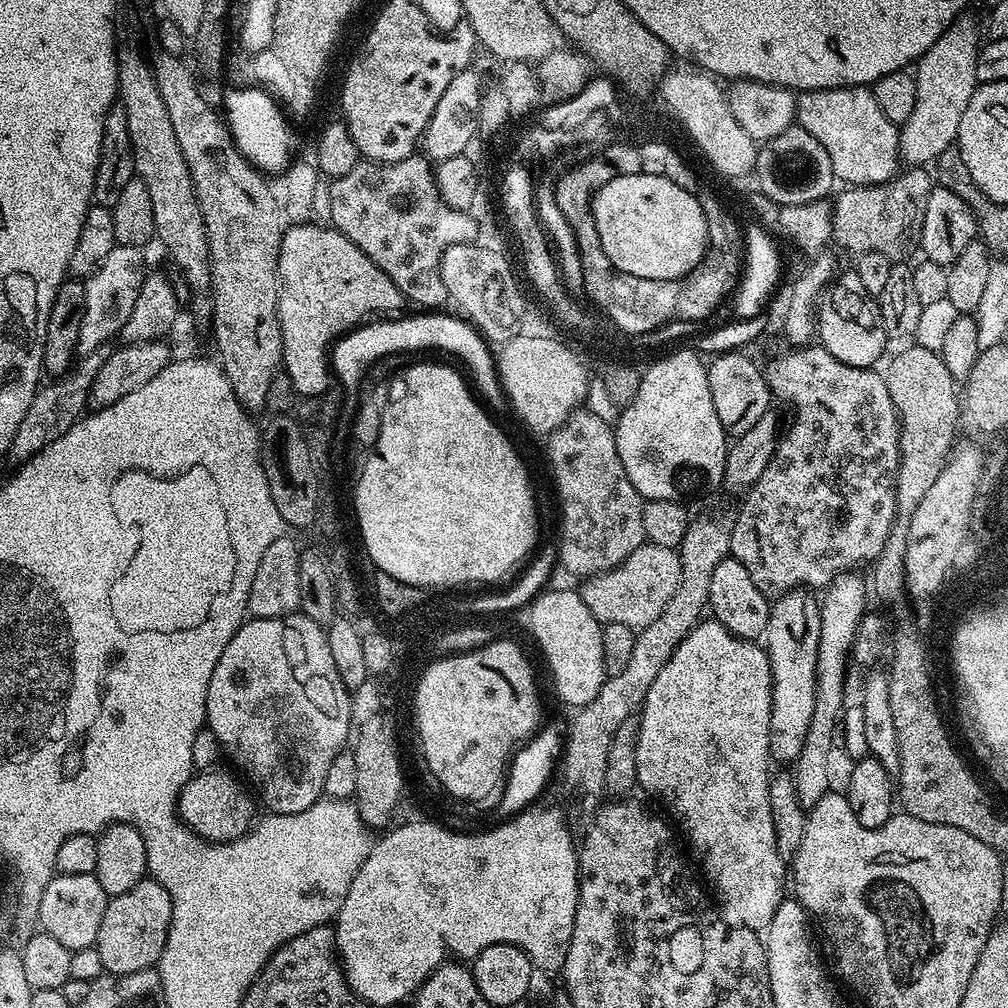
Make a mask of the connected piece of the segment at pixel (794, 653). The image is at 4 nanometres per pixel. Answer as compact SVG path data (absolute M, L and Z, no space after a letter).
M795 588L775 597L768 609L768 625L762 640L772 671L768 754L775 763L777 760L780 764L791 765L802 754L802 746L806 746L806 730L810 730L810 718L814 718L820 641L820 600L817 593Z

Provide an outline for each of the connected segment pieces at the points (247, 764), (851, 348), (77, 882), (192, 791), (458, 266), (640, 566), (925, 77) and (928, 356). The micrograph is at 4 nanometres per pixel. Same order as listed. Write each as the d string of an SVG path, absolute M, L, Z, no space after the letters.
M303 614L278 620L252 618L230 638L222 658L218 658L218 666L214 666L214 674L210 674L204 718L227 759L229 756L248 775L247 783L260 791L267 811L289 816L314 806L324 796L326 770L350 740L348 712L344 709L348 696L349 689L340 683L330 654L327 631L321 625Z
M855 270L841 271L823 293L818 304L818 340L819 343L838 362L855 368L872 368L880 360L884 347L890 344L886 326L882 326L880 301L875 296L866 294L866 286Z
M95 874L53 875L46 890L40 895L39 927L46 934L50 934L50 938L56 938L58 942L62 942L62 946L66 946L71 952L93 947L98 938L98 926L102 926L102 914L106 914L109 899Z
M204 770L199 774L193 775L185 788L180 791L180 799L178 801L180 819L183 820L193 832L198 833L203 840L209 842L237 840L238 837L244 835L245 832L253 827L254 819L252 820L252 815L256 812L255 806L252 805L251 798L248 797L249 789L245 787L243 783L240 785L230 773L220 771L221 770Z
M480 242L455 244L444 251L440 263L442 282L451 303L461 308L463 315L478 329L488 342L511 340L521 331L520 319L524 316L524 296L520 284L512 273L512 264L500 252L483 248Z
M645 542L618 567L587 577L583 581L584 588L581 587L579 593L590 614L594 614L594 618L600 621L601 625L622 622L634 630L639 630L650 626L650 622L654 622L658 614L666 610L666 602L674 598L681 578L679 551Z
M968 14L961 15L949 28L930 46L930 50L922 53L918 67L915 69L916 85L918 86L918 102L914 102L914 111L900 128L900 159L908 166L931 165L942 154L942 150L953 147L958 134L958 126L962 126L962 114L966 114L966 106L970 106L970 98L977 90L976 59L980 53L982 32L972 25Z
M919 346L904 348L888 364L888 372L883 373L890 398L896 407L900 419L900 465L896 471L896 520L892 523L892 540L904 540L904 528L910 528L910 518L918 510L918 502L926 498L926 490L934 486L938 474L942 474L948 463L956 440L956 427L962 424L962 396L958 384L951 377L939 351L924 349Z

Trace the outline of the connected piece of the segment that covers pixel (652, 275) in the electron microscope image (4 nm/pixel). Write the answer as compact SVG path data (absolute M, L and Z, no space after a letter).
M616 174L595 192L592 214L606 258L617 273L625 272L630 278L680 280L698 266L708 246L707 222L699 199L661 174Z

